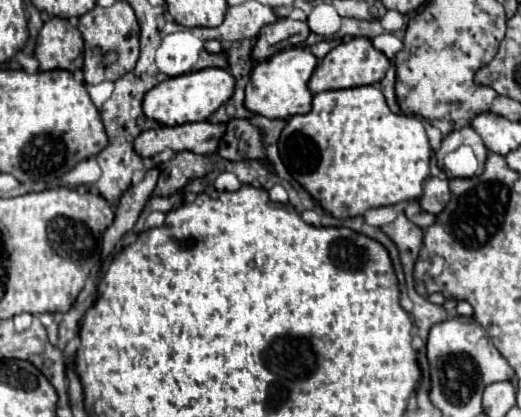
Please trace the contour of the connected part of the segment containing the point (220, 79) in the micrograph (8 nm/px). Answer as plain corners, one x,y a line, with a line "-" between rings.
207,67
201,71
185,73
179,77
169,77
163,83
149,89
143,97
143,113
161,125
183,125
193,121
205,121
221,103
225,103
235,89
235,79
227,69

